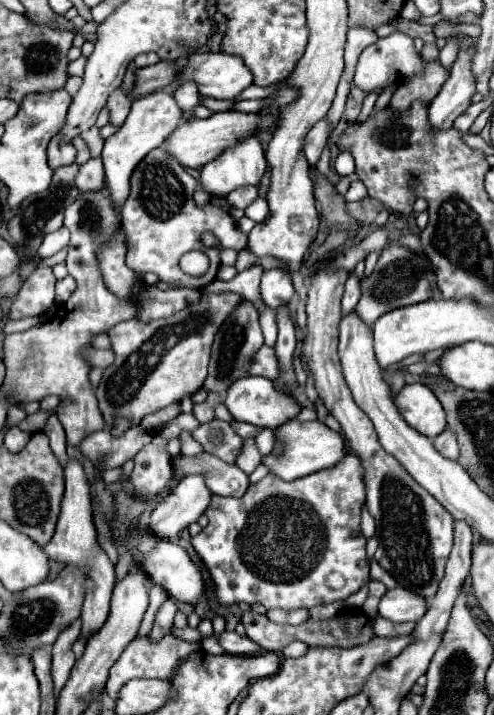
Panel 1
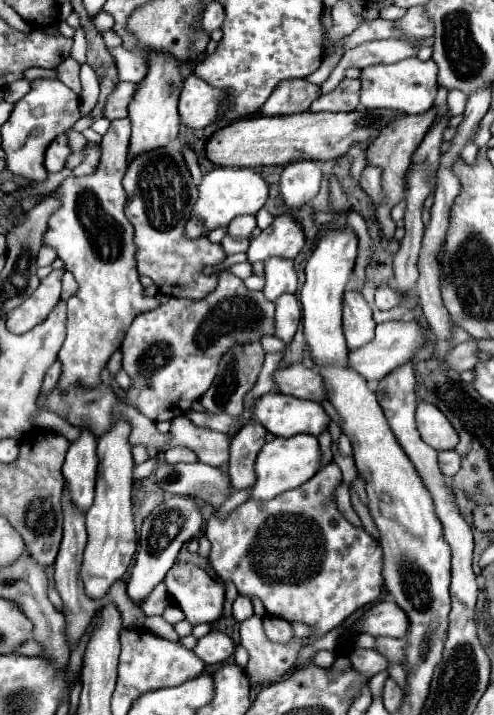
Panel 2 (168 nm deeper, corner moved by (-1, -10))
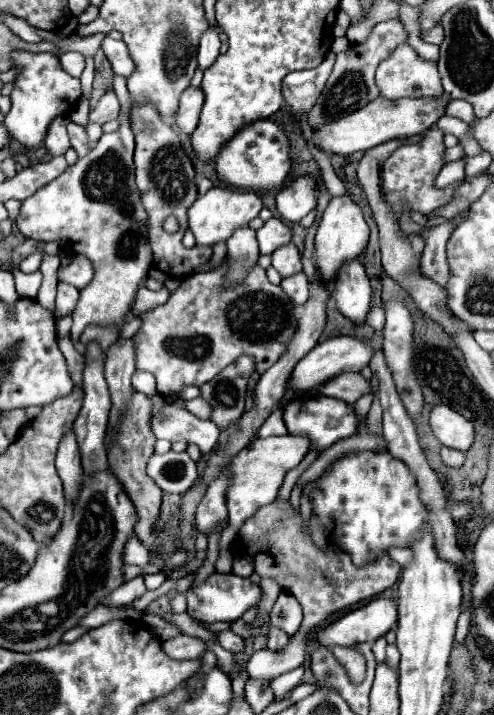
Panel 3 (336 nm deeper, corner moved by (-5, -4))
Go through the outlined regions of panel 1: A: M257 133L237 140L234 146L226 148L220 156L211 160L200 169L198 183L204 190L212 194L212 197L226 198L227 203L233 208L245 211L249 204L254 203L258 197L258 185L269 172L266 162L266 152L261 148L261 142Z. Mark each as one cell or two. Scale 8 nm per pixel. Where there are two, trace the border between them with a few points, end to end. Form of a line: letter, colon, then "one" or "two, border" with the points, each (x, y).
A: two, border (257, 185), (240, 185), (225, 197)

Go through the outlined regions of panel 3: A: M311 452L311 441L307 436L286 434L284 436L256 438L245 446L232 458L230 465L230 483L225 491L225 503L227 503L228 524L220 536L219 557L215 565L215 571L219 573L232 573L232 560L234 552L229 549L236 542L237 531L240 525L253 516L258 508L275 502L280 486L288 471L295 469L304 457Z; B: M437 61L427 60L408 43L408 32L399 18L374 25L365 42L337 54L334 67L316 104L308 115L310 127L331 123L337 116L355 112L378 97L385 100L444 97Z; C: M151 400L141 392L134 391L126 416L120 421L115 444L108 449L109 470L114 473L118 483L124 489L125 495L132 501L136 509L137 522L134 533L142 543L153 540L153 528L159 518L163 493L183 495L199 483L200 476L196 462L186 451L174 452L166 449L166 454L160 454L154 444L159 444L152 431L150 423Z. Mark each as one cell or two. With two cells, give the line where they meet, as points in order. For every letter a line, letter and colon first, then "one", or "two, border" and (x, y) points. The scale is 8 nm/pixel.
A: one
B: two, border (407, 43), (399, 43), (376, 67), (374, 82), (379, 96)
C: two, border (156, 450), (147, 461), (146, 472), (163, 492)

